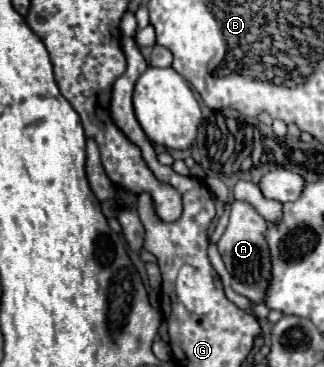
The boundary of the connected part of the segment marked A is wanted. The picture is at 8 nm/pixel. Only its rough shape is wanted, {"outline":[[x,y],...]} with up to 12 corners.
{"outline":[[242,201],[218,241],[232,289],[262,303],[268,223]]}

